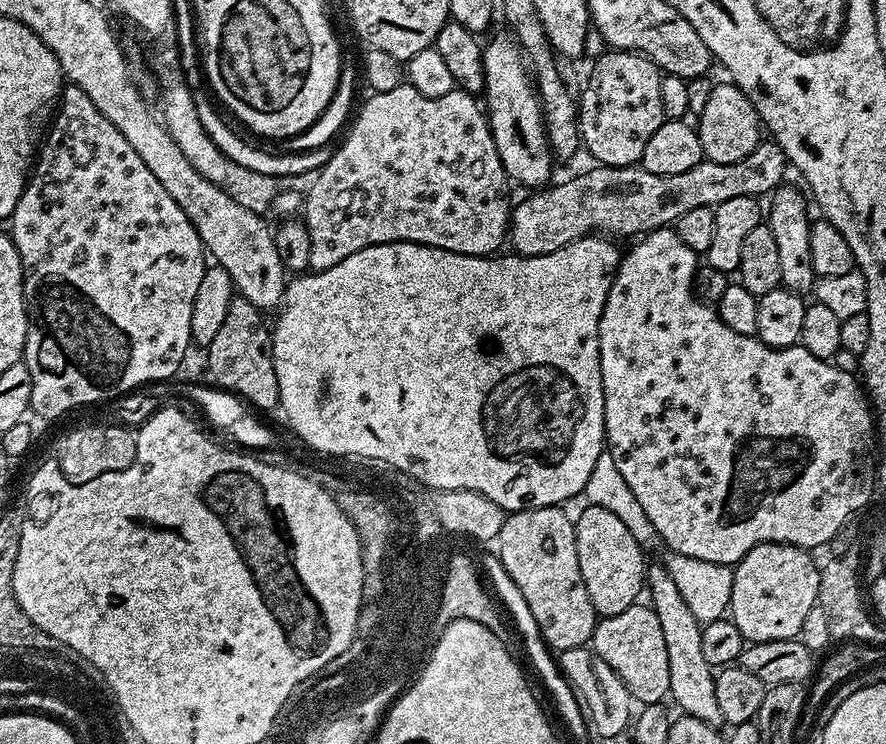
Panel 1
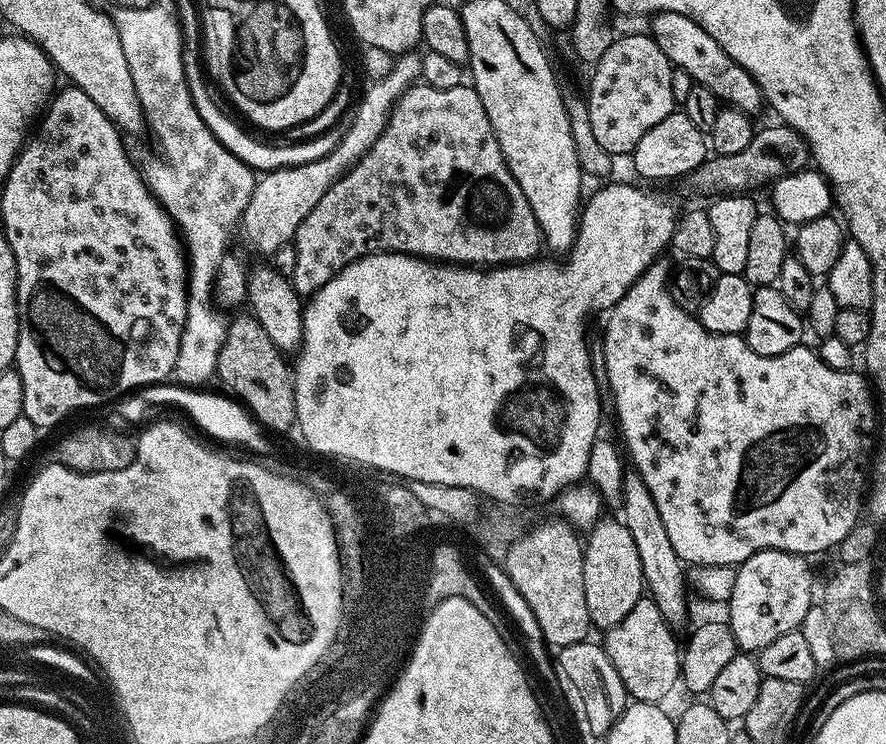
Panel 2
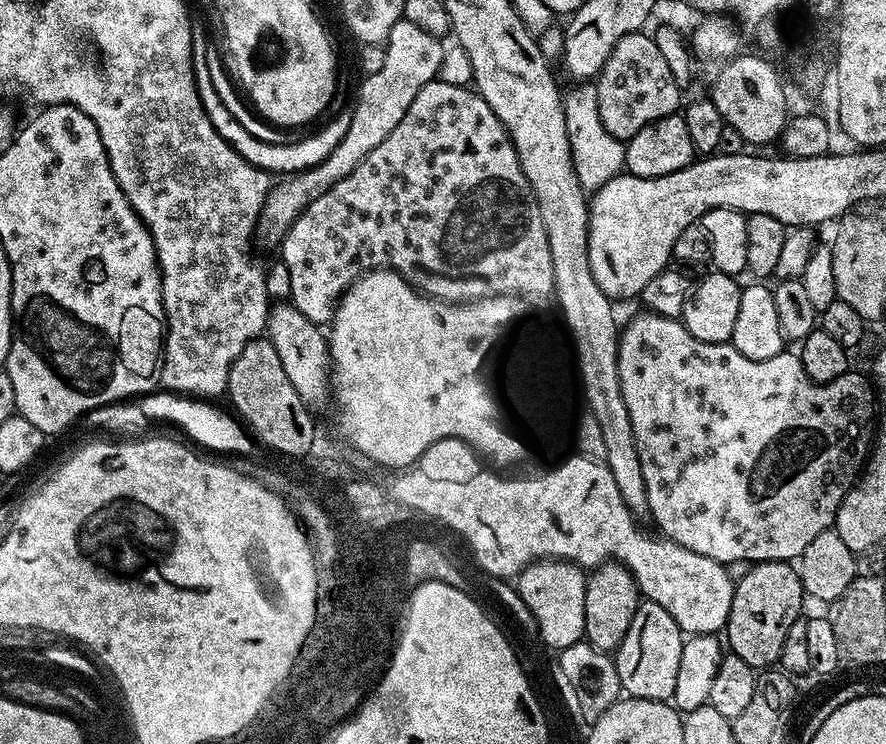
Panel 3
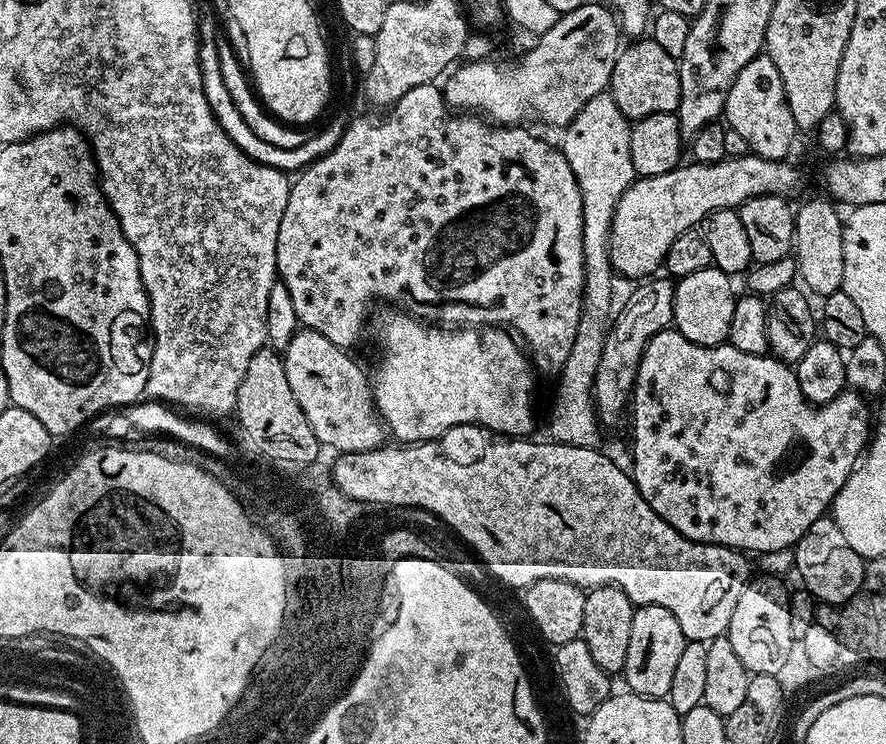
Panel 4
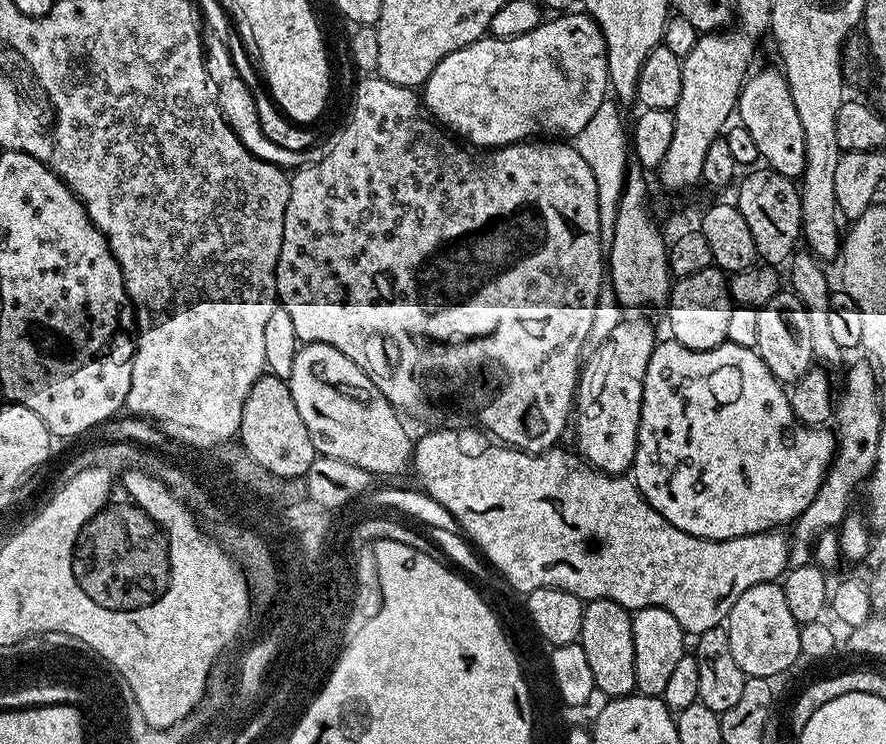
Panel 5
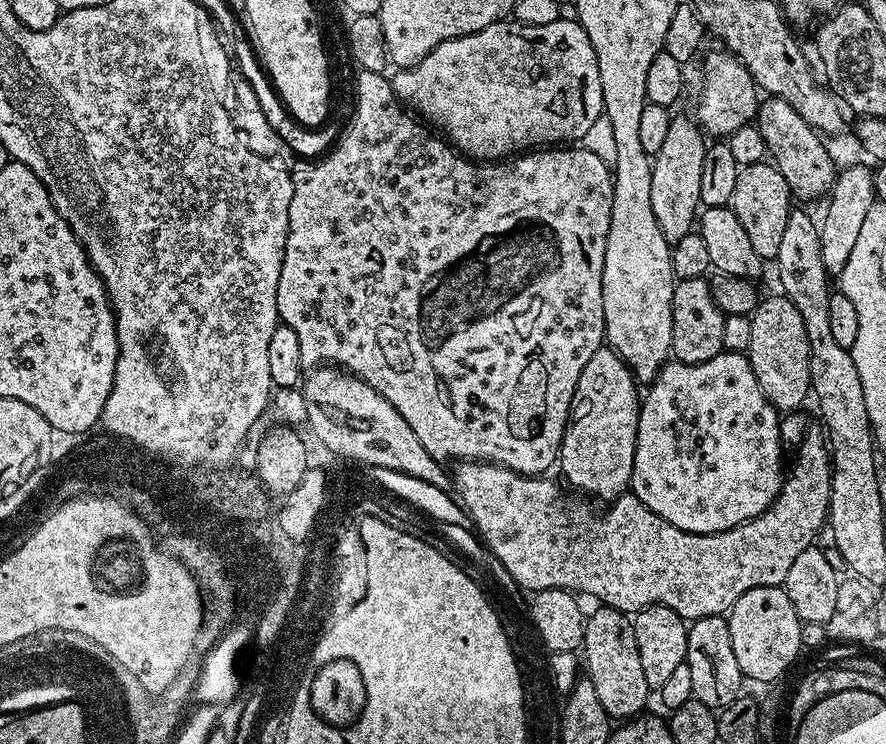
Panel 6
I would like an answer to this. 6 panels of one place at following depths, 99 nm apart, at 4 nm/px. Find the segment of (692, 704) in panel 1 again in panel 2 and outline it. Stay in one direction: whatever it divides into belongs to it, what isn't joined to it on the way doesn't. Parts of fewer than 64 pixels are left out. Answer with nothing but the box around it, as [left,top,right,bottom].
[618,470,690,630]

